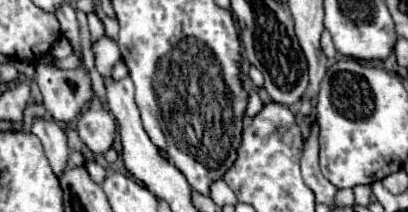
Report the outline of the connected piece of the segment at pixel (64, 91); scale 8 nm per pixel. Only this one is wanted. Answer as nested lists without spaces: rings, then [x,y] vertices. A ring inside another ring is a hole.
[[[37,64],[35,82],[43,94],[47,114],[59,122],[75,120],[83,108],[95,100],[93,84],[85,66],[73,70],[57,70]]]

